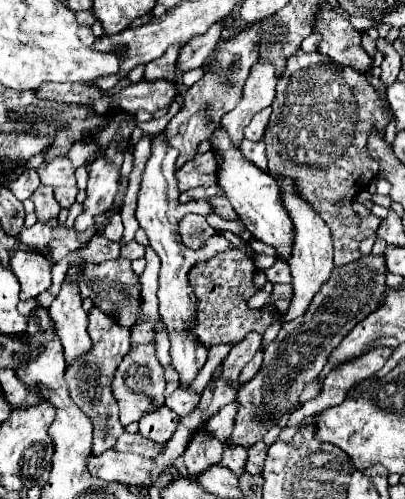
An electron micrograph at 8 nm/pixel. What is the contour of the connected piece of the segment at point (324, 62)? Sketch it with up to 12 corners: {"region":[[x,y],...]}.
{"region":[[298,49],[276,85],[268,171],[332,231],[336,265],[381,223],[350,205],[388,121],[366,75]]}

